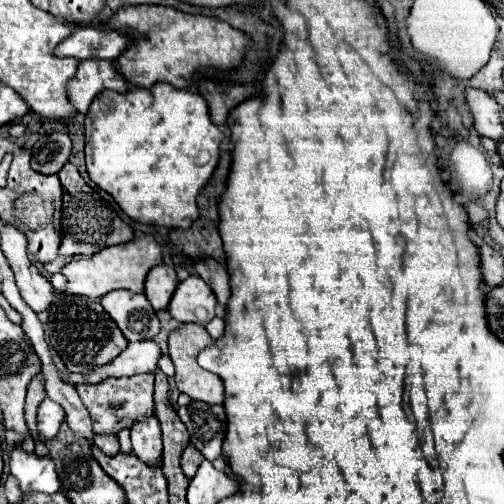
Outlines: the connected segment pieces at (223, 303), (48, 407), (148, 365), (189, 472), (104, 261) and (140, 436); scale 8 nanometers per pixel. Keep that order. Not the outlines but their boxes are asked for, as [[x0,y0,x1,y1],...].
[[195,258,231,308],[37,396,65,440],[87,340,161,382],[181,442,205,478],[61,236,163,298],[131,416,162,466]]

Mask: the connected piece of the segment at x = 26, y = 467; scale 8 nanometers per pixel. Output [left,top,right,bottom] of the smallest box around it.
[9,448,61,494]

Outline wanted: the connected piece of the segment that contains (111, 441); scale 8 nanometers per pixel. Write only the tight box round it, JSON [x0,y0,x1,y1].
[94,435,120,456]

